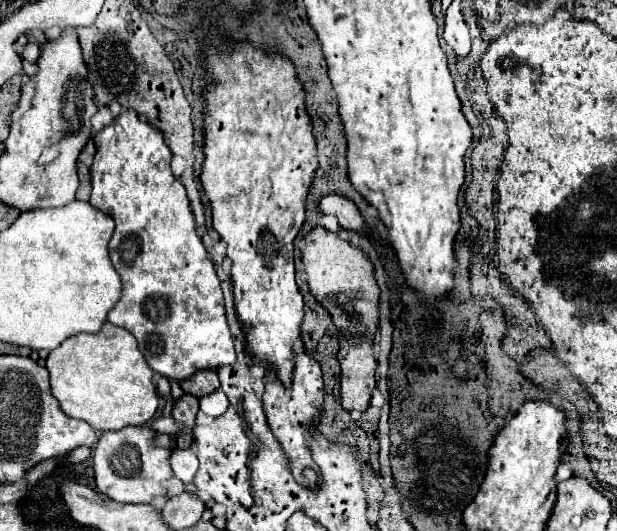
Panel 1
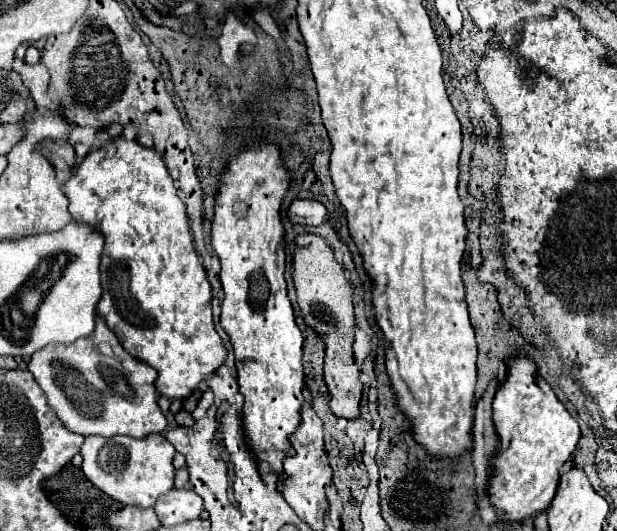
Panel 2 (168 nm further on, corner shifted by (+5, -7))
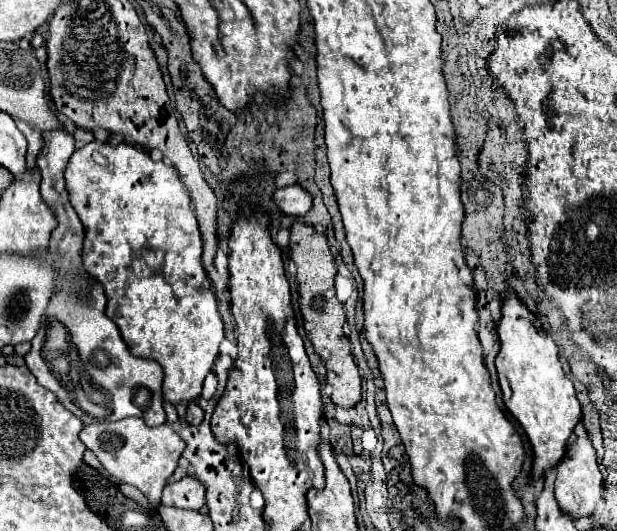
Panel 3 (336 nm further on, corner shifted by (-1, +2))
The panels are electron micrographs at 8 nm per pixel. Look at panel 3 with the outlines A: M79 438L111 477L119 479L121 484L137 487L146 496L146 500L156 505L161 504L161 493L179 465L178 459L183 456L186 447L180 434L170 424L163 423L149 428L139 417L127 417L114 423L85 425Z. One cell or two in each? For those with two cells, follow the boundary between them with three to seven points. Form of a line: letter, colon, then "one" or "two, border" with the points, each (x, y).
A: one

